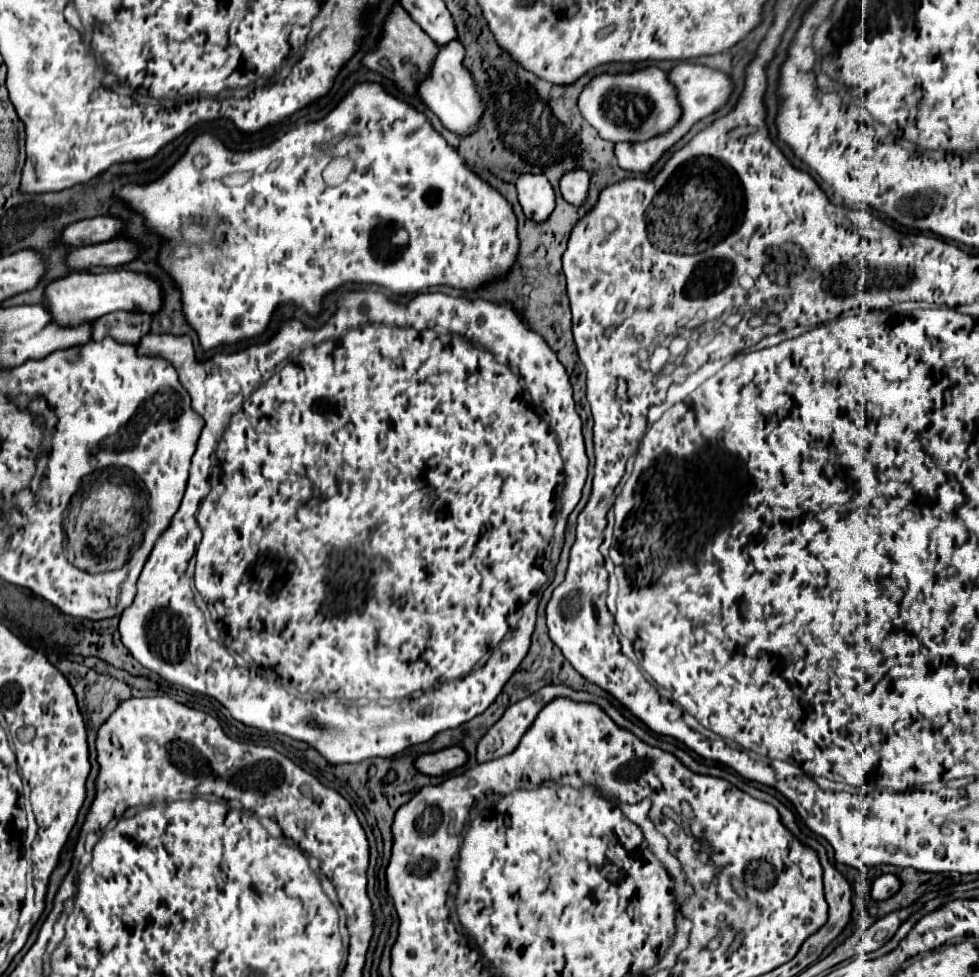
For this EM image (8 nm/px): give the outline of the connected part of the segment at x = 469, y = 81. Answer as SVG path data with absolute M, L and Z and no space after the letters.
M452 41L446 47L440 47L440 53L434 61L430 77L426 81L422 81L418 87L420 97L424 99L428 109L432 109L432 113L442 121L442 125L448 131L456 133L458 137L476 133L480 129L482 113L486 111L486 103L482 101L478 87L474 85L474 77L470 77L470 71L462 65L464 55L466 55L466 51L458 41Z

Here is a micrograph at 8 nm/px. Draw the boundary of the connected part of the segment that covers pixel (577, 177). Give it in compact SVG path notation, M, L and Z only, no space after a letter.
M580 167L566 173L560 179L560 191L562 191L564 199L570 201L572 205L582 207L586 197L588 197L588 189L590 189L590 175Z

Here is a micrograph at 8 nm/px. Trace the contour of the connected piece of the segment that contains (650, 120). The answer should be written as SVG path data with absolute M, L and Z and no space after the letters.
M646 67L636 73L626 75L598 75L582 91L578 107L584 119L598 129L598 133L610 143L638 143L650 137L668 133L682 117L682 107L678 101L678 89L668 75L658 67Z

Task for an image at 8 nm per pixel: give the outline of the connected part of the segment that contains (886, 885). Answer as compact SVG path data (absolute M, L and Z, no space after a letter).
M882 875L872 883L872 897L876 901L886 901L892 895L896 895L900 889L900 881L894 875Z

